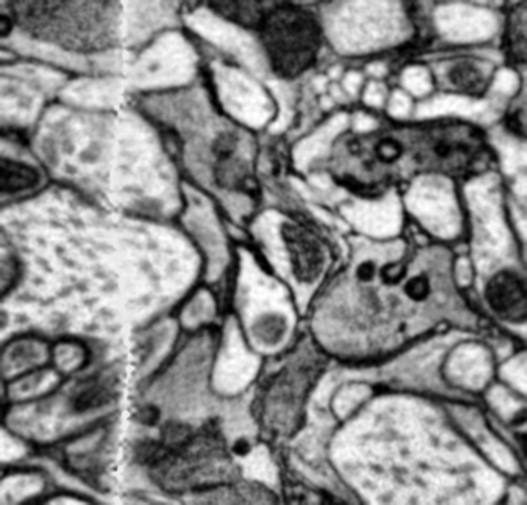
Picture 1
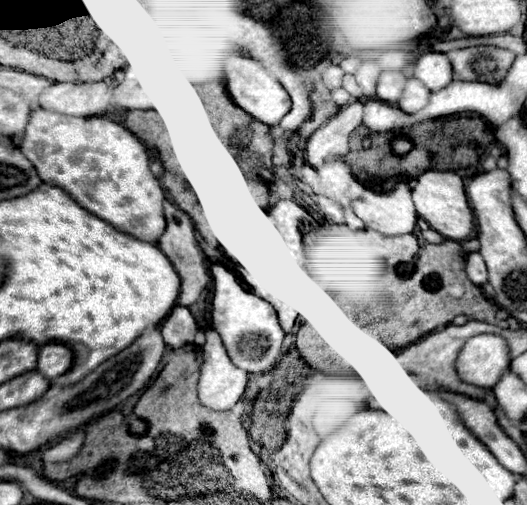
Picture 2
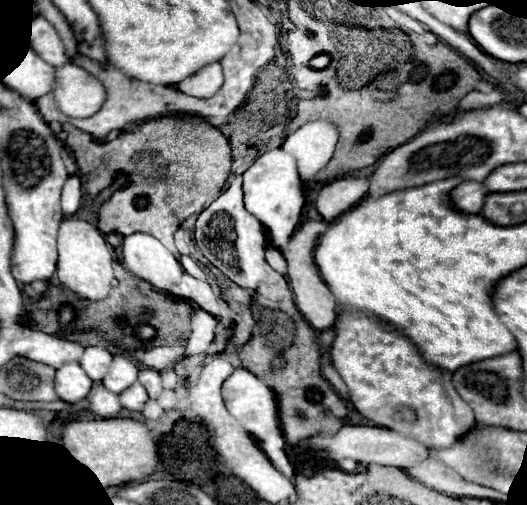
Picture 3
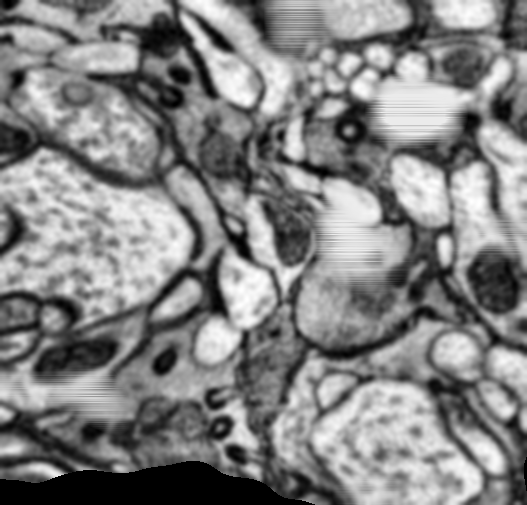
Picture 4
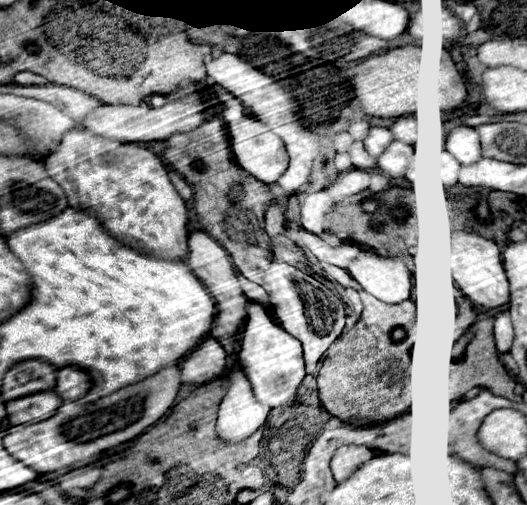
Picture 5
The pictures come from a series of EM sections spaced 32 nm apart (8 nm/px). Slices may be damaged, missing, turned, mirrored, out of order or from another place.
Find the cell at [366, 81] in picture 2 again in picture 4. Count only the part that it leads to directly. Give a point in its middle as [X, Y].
[350, 63]

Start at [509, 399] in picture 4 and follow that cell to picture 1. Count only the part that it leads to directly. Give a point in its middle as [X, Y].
[517, 412]

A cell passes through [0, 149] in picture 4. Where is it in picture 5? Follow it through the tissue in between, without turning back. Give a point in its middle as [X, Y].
[27, 195]

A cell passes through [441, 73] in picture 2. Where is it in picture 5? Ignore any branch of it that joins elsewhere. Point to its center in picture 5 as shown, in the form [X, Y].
[464, 143]

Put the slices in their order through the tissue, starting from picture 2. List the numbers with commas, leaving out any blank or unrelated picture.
2, 1, 5, 3, 4

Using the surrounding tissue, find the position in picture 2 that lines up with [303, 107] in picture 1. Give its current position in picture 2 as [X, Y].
[320, 100]

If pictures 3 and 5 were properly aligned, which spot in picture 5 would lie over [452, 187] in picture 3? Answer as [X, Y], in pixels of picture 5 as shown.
[92, 390]

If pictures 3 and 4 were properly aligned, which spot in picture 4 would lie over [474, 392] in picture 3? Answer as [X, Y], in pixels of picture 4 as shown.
[13, 127]

